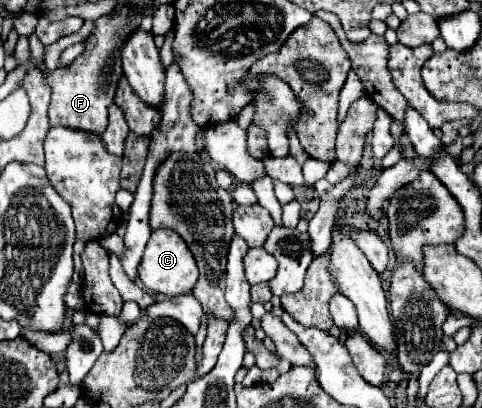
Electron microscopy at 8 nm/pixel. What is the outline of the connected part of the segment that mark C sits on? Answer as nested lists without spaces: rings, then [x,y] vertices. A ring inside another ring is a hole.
[[[162,228],[162,230],[154,230],[146,244],[142,262],[138,266],[138,278],[150,292],[166,294],[166,296],[180,296],[180,294],[192,292],[198,280],[198,266],[186,242],[182,240],[182,236],[170,228]]]

